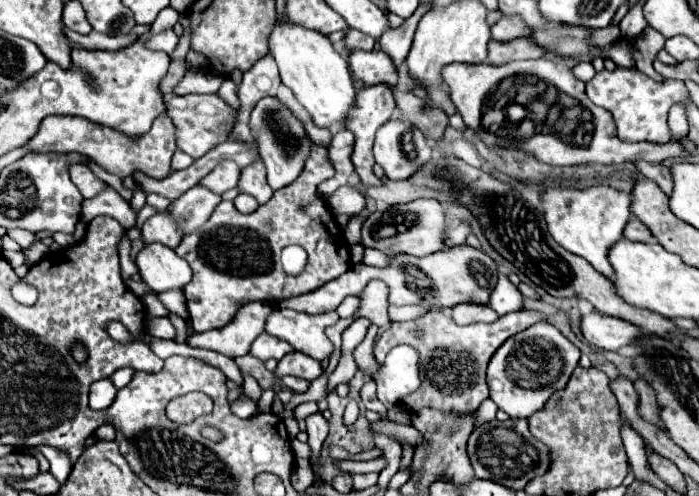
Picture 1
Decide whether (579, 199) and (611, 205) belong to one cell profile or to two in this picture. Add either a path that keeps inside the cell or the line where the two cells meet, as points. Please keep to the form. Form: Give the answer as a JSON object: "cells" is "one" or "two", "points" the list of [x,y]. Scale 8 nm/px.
{"cells":"one","points":[[595,209]]}

